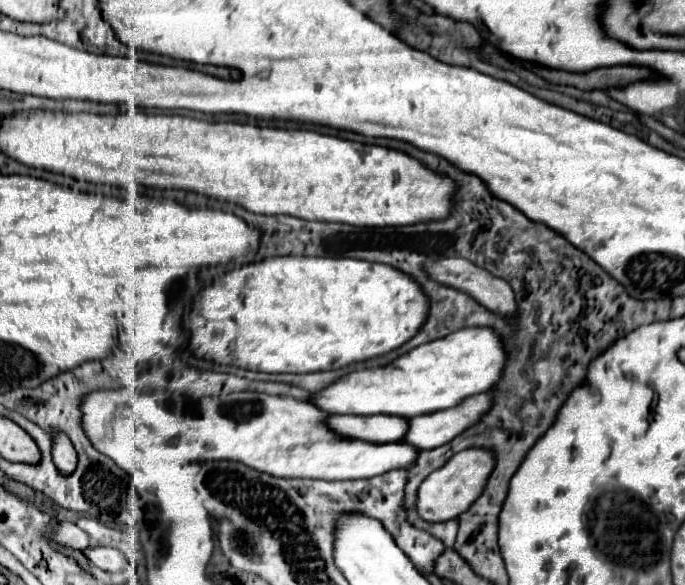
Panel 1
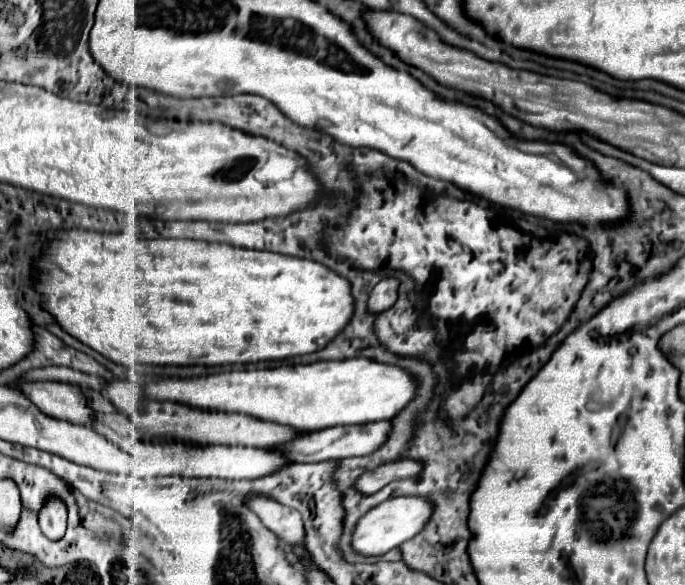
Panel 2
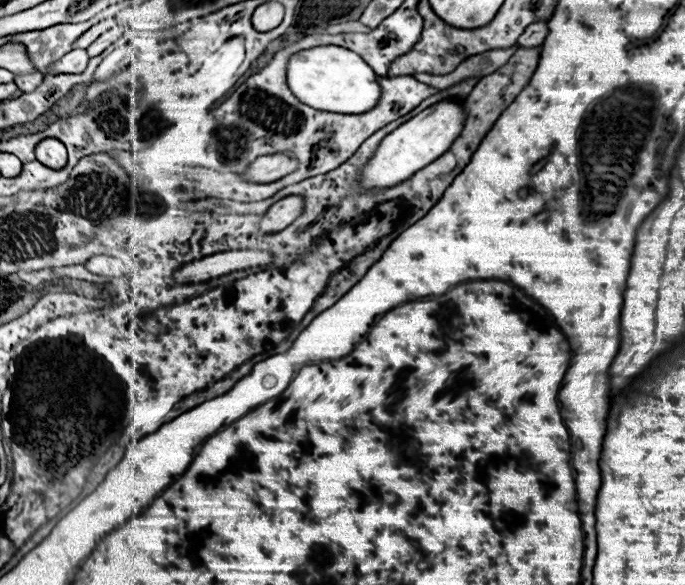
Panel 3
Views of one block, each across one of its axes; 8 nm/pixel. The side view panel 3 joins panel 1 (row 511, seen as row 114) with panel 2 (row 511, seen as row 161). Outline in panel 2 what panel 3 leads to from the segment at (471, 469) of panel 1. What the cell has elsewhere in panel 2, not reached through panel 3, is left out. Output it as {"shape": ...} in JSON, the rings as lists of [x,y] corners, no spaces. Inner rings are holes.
{"shape":[[[398,496],[398,498],[386,500],[386,502],[378,504],[376,508],[372,508],[370,512],[366,512],[366,516],[362,516],[362,520],[356,524],[356,530],[352,536],[352,546],[360,554],[380,556],[392,548],[402,546],[406,540],[410,540],[418,532],[422,532],[426,522],[430,522],[432,512],[434,512],[434,504],[428,498],[424,500],[422,496]]]}

